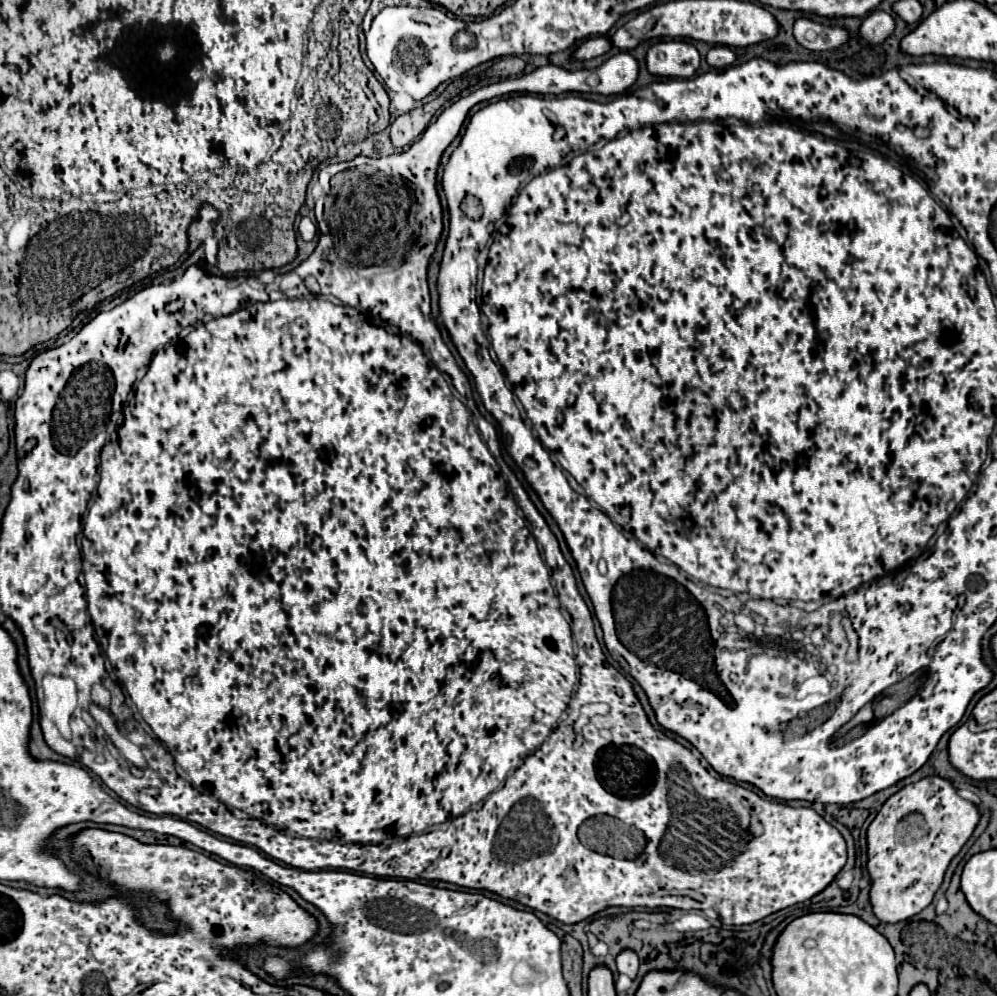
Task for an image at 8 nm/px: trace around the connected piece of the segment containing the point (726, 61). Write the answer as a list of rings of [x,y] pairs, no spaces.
[[[711,47],[707,53],[707,63],[717,69],[725,69],[735,61],[735,53],[729,47]]]

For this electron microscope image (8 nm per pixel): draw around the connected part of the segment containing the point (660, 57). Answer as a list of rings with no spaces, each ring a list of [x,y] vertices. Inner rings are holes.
[[[661,41],[647,51],[647,69],[657,77],[691,77],[699,67],[699,53],[685,41]]]

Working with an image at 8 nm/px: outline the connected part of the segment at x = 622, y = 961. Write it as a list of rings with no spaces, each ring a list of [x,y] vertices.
[[[623,949],[617,955],[617,971],[629,975],[631,979],[635,979],[637,969],[639,969],[639,957],[637,957],[637,953],[633,949]]]

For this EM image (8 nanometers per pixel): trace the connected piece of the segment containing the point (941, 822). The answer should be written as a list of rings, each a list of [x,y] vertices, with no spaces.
[[[937,775],[923,777],[917,783],[905,785],[901,791],[891,795],[867,829],[867,871],[871,877],[869,901],[875,917],[881,923],[899,923],[923,911],[933,901],[937,889],[941,887],[947,865],[967,843],[977,821],[979,821],[977,807],[971,801],[959,797],[955,787],[947,779]]]

